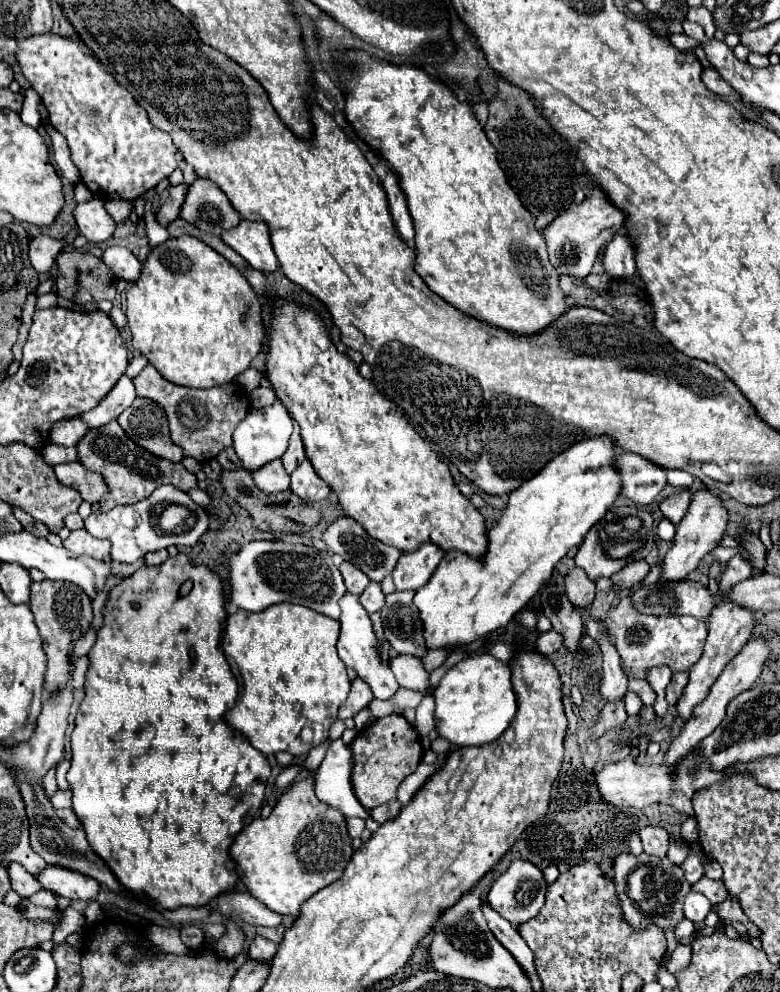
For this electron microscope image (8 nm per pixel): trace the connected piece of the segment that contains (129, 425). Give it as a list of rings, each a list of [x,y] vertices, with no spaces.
[[[136,398],[134,404],[118,416],[118,424],[122,426],[126,436],[130,436],[130,440],[134,440],[150,454],[170,462],[182,462],[182,448],[172,444],[168,436],[166,414],[162,412],[162,408],[158,408],[158,404]]]

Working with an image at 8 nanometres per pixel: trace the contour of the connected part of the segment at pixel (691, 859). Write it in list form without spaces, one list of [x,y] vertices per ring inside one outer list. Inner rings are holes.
[[[694,842],[692,844],[692,852],[690,852],[690,856],[684,860],[684,864],[682,864],[682,870],[684,870],[684,874],[686,874],[686,880],[690,882],[690,884],[694,884],[694,882],[698,882],[702,876],[704,876],[704,868],[702,868],[702,848],[700,848],[700,844],[698,842]]]

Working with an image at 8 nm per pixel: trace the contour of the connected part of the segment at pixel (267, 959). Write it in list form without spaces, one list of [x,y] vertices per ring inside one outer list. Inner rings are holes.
[[[256,936],[248,948],[248,956],[256,962],[262,962],[262,964],[270,964],[274,954],[276,954],[276,944],[262,938],[262,936]]]

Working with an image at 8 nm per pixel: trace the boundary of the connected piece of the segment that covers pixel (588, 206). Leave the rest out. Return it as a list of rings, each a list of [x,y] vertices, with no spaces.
[[[594,186],[592,194],[582,204],[572,204],[550,224],[550,228],[546,228],[544,238],[548,244],[550,262],[554,262],[554,268],[558,268],[560,274],[586,278],[592,270],[592,264],[600,248],[606,242],[610,242],[614,234],[622,230],[624,224],[626,224],[626,214],[608,200],[606,192],[602,192],[600,186]]]

